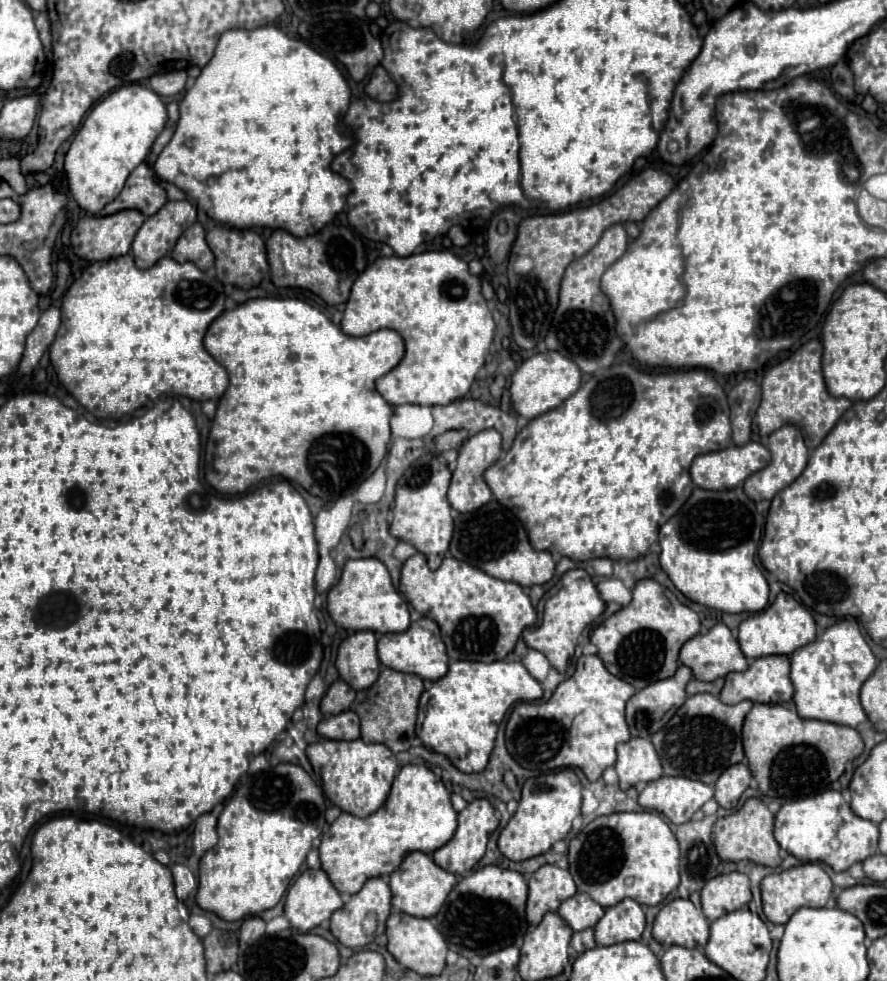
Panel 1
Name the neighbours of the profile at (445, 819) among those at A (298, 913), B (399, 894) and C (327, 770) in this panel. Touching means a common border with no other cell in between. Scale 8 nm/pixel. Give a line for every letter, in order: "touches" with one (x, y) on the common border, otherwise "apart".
A: touches (332, 883)
B: touches (405, 856)
C: touches (381, 806)

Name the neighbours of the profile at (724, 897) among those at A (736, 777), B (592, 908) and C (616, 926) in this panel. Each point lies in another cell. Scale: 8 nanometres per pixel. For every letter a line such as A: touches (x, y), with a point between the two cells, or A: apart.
A: apart
B: apart
C: apart

